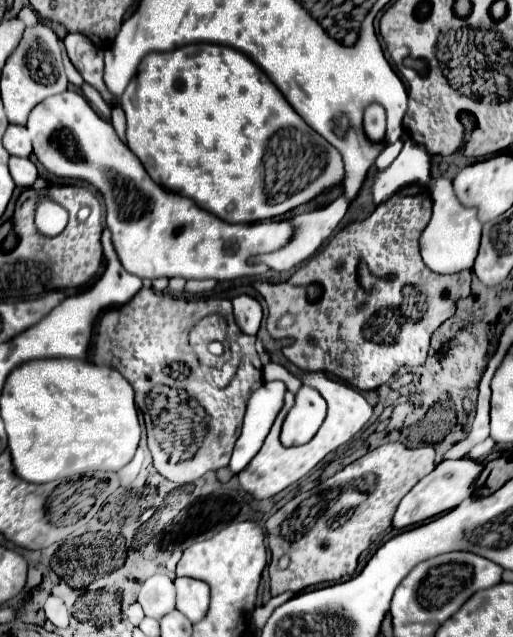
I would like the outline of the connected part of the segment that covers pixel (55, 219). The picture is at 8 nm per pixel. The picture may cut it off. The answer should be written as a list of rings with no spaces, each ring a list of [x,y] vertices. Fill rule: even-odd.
[[[39,179],[35,185],[33,185],[37,191],[41,191],[41,203],[39,203],[39,207],[37,207],[37,215],[35,215],[35,223],[37,223],[37,229],[43,233],[43,235],[47,235],[47,237],[55,237],[55,235],[59,235],[63,229],[65,229],[65,225],[67,225],[67,211],[61,207],[61,205],[57,205],[57,203],[53,203],[53,201],[49,201],[47,197],[45,197],[45,187],[47,187],[47,183],[43,181],[43,179]]]

